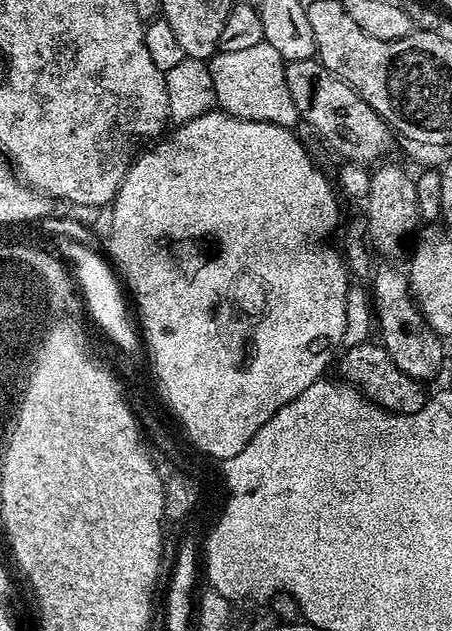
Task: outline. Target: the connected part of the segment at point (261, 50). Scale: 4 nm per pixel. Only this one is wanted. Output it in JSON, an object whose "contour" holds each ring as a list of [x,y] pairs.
{"contour":[[[266,41],[248,47],[247,50],[215,53],[208,67],[214,83],[217,106],[236,118],[295,128],[300,118],[291,91],[288,90],[286,66],[276,47]]]}

